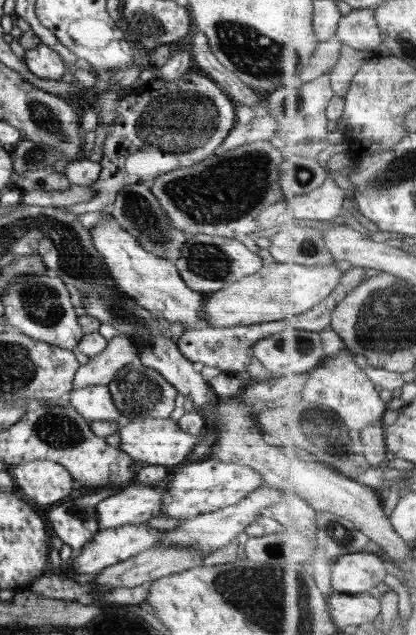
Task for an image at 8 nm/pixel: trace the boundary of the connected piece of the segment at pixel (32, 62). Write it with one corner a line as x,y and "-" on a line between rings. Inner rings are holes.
42,43
36,48
26,50
24,62
35,77
46,80
60,81
67,70
56,50

